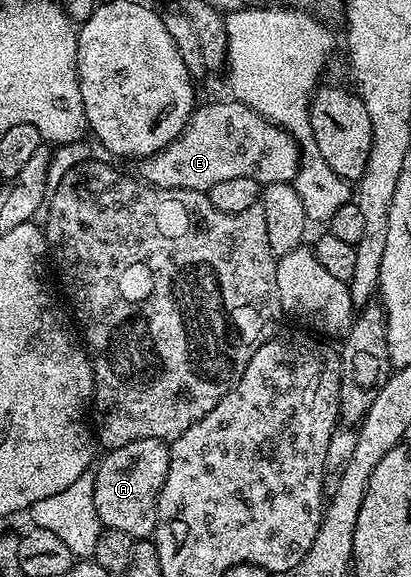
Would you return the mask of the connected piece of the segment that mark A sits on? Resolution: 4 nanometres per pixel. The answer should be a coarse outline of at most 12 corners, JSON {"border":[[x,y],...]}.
{"border":[[169,447],[109,450],[95,467],[94,512],[134,540],[156,533]]}

